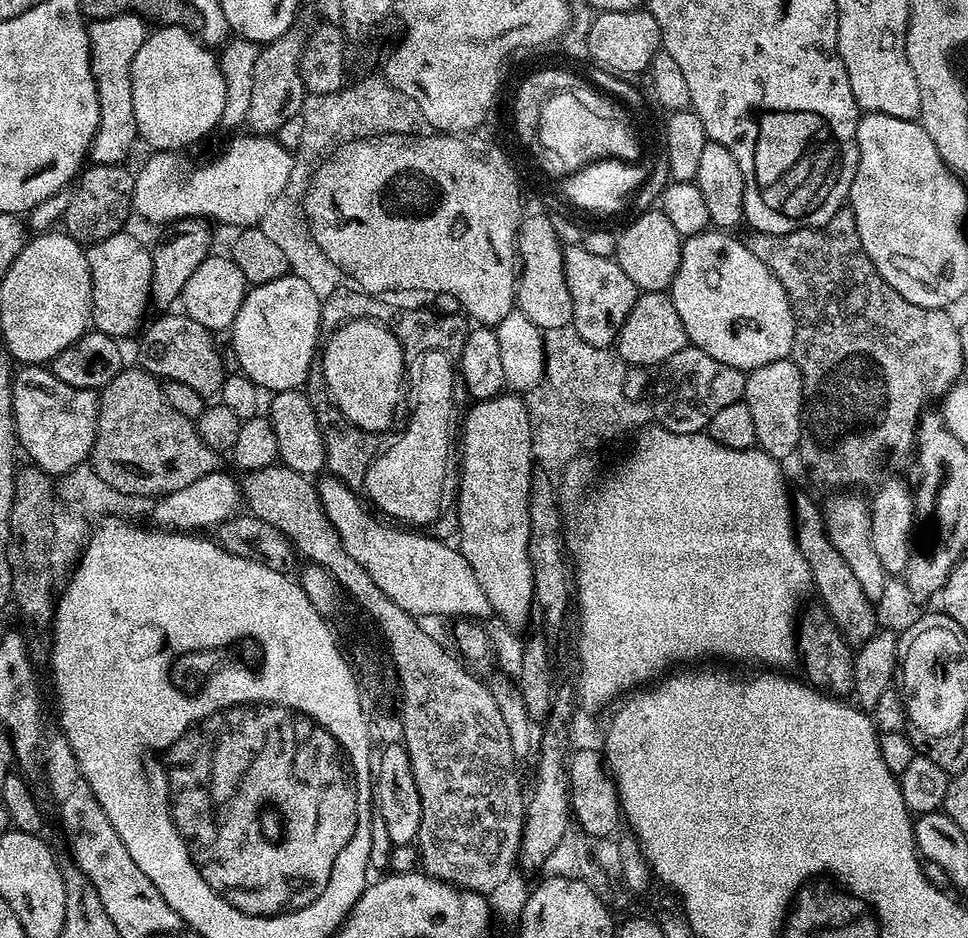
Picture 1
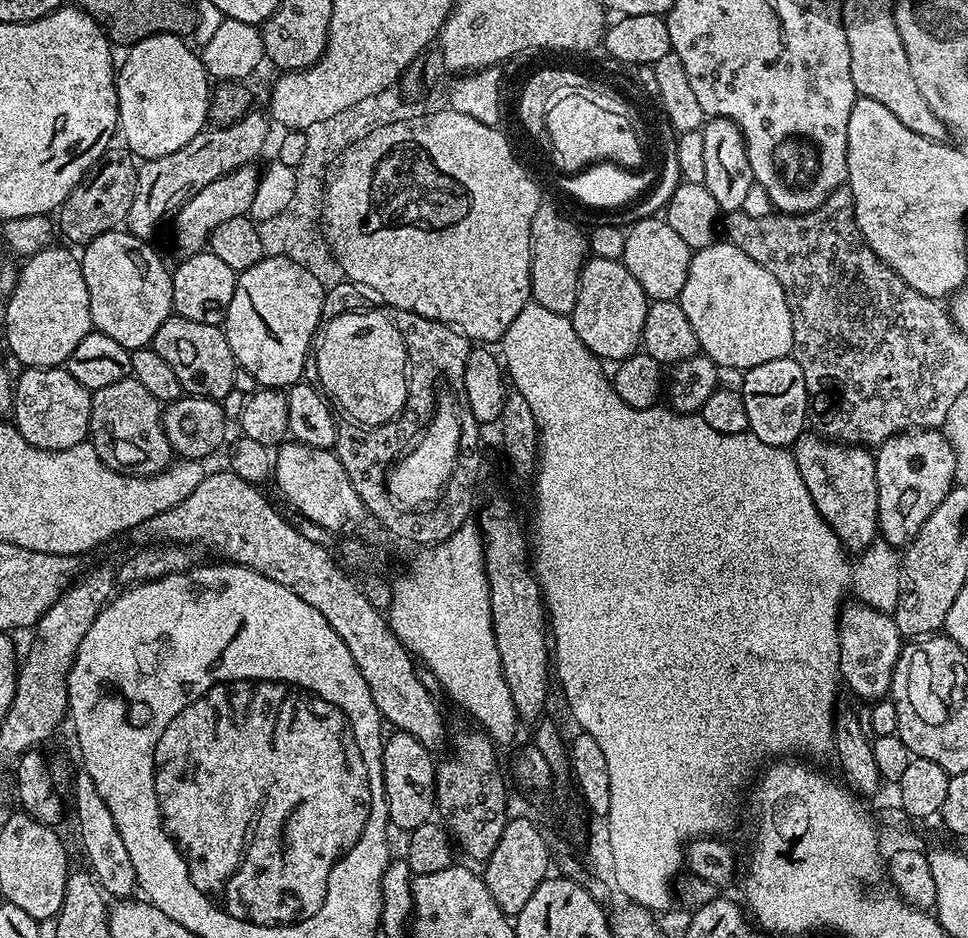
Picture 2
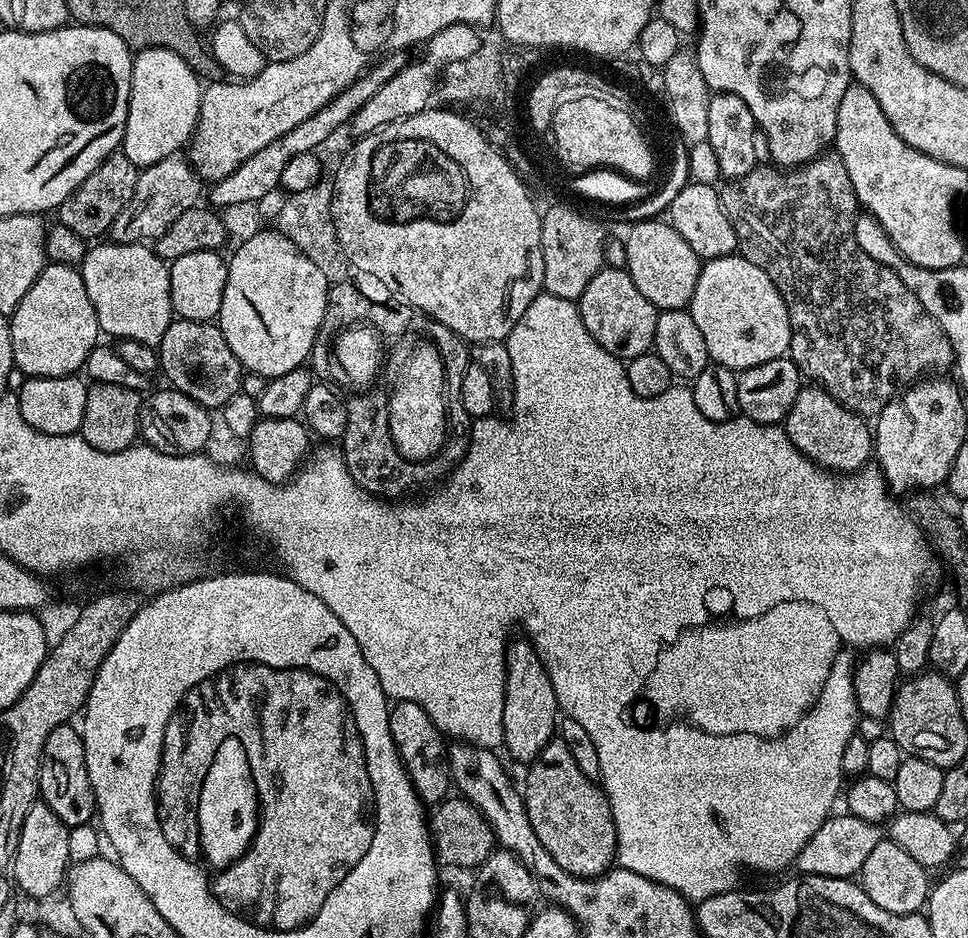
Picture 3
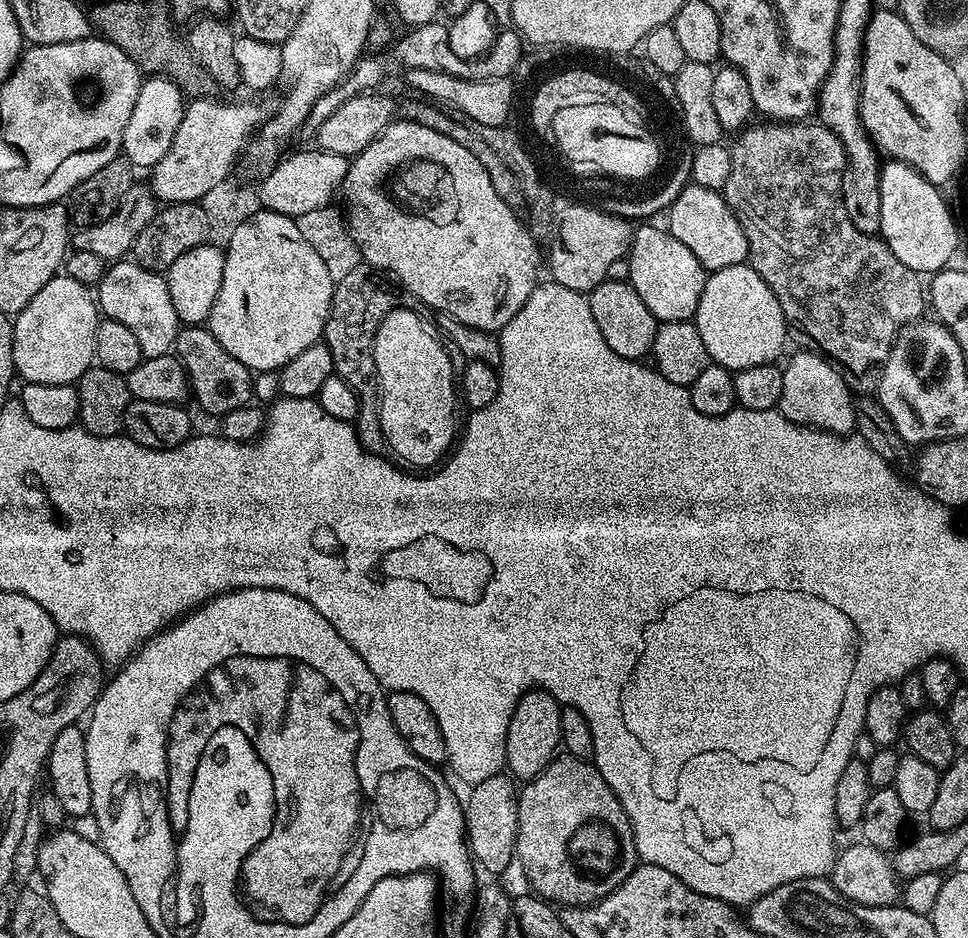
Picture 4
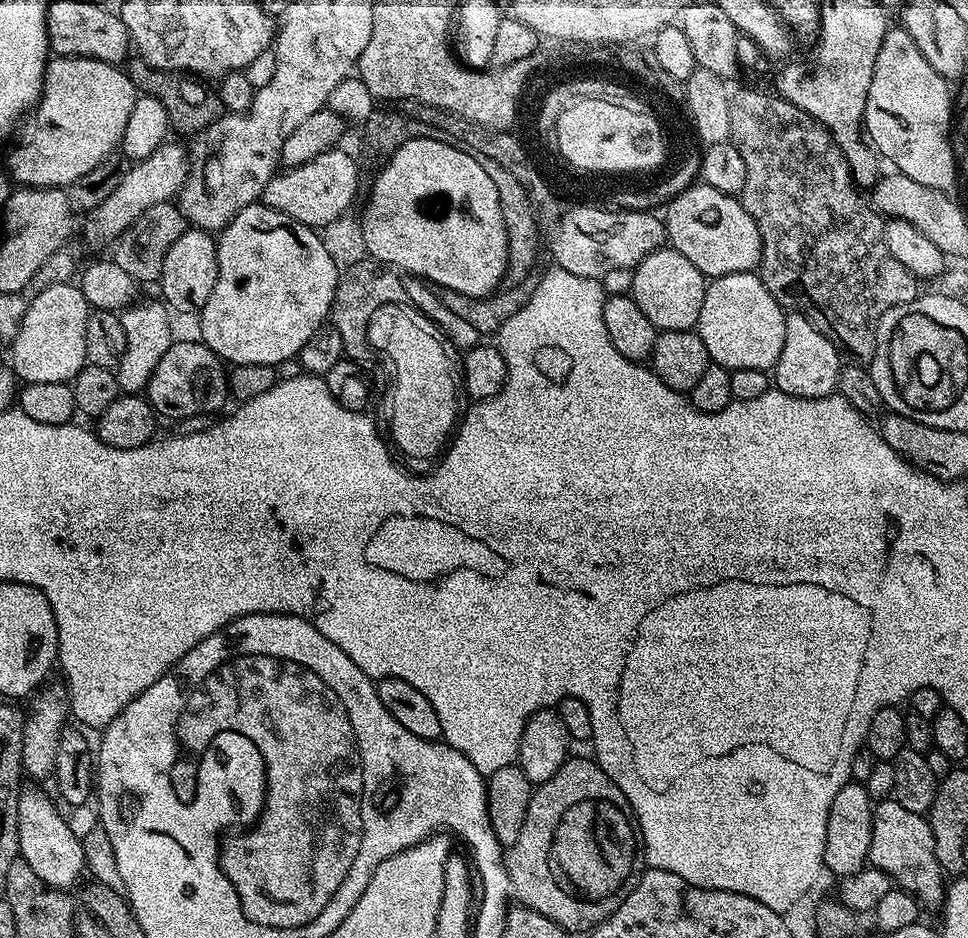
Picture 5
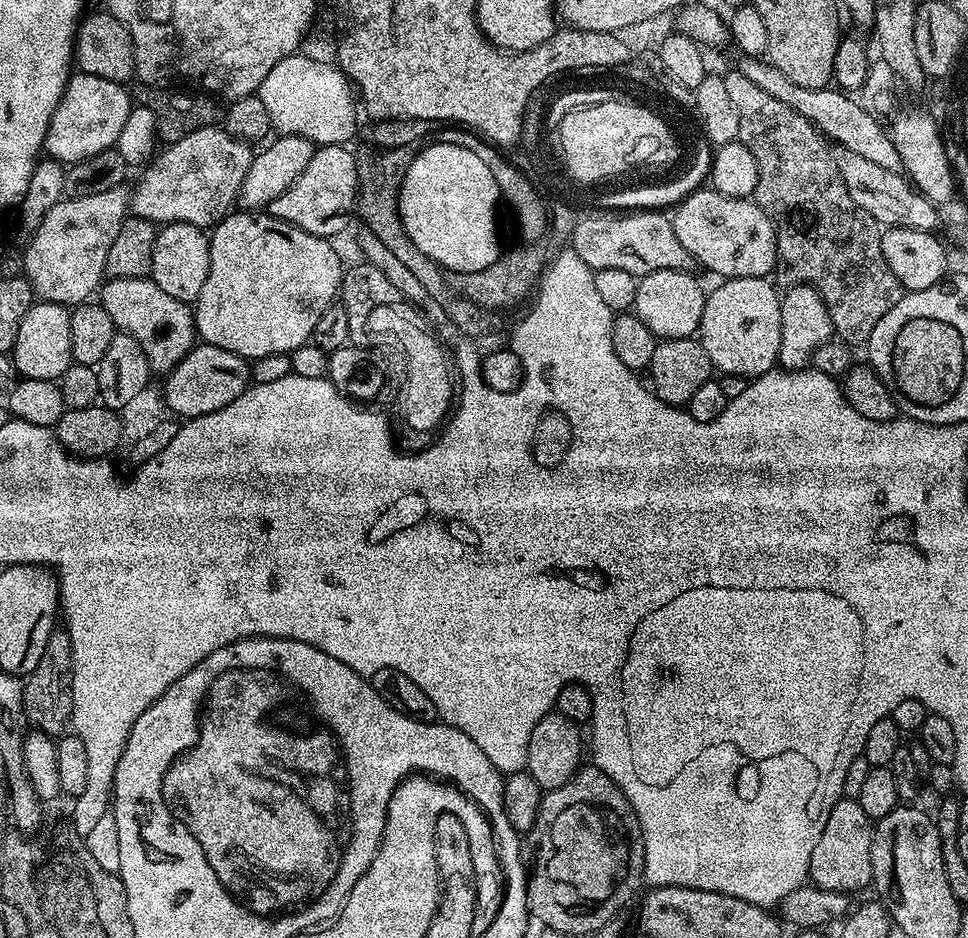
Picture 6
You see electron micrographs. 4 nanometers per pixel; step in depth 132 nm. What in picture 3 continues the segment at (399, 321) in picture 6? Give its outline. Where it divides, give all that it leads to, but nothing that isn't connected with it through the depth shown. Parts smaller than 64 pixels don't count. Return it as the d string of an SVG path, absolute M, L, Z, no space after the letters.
M419 342L400 360L396 368L396 381L388 392L386 415L392 445L402 458L423 462L431 460L440 447L445 447L448 434L448 402L444 382L444 367L435 346Z

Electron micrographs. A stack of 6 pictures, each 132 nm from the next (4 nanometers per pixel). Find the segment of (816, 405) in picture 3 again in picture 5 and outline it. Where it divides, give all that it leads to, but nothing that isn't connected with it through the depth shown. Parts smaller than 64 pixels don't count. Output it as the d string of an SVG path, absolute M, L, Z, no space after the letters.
M795 310L784 317L786 322L786 342L782 342L782 354L774 369L774 386L780 392L794 394L798 398L822 398L837 391L842 367L841 349L822 330L812 325L807 316Z

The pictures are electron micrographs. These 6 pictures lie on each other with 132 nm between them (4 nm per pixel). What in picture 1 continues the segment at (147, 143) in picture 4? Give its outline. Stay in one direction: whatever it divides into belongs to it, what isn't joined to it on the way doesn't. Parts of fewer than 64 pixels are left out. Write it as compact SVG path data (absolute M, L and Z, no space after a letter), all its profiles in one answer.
M163 26L149 31L148 36L142 42L142 50L138 50L138 54L134 54L134 62L132 63L132 93L134 94L134 122L136 123L136 134L141 141L144 140L152 147L152 150L162 152L179 153L180 148L188 148L191 144L199 142L203 136L208 136L215 130L224 119L224 111L226 110L226 78L220 69L220 62L217 53L211 52L204 44L196 41L197 37L191 32L187 32L185 28L165 28Z

